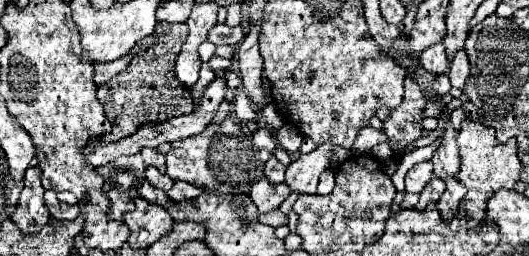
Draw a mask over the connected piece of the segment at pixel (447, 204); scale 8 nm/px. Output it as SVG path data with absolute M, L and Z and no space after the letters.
M449 177L449 179L445 179L445 183L447 183L447 189L443 191L443 195L441 195L441 199L439 199L439 203L437 203L437 207L439 207L439 211L443 213L443 217L447 219L451 213L455 213L457 211L457 205L459 205L459 201L465 197L465 187L461 185L461 181L457 179L457 177Z

